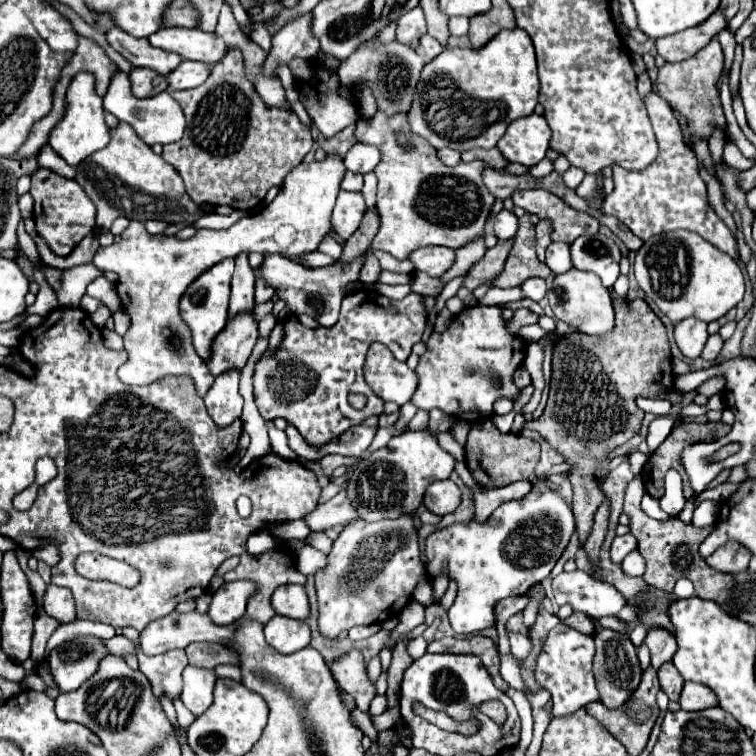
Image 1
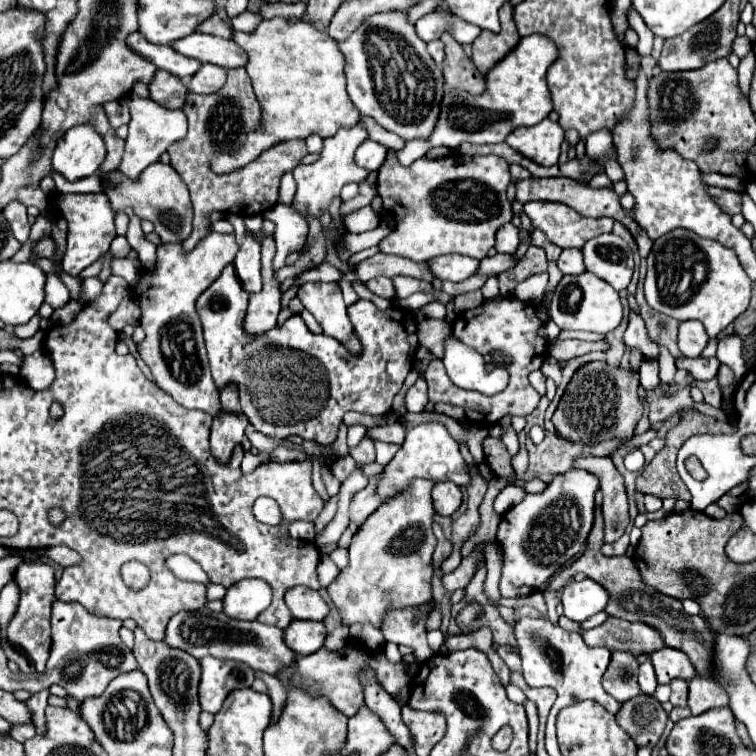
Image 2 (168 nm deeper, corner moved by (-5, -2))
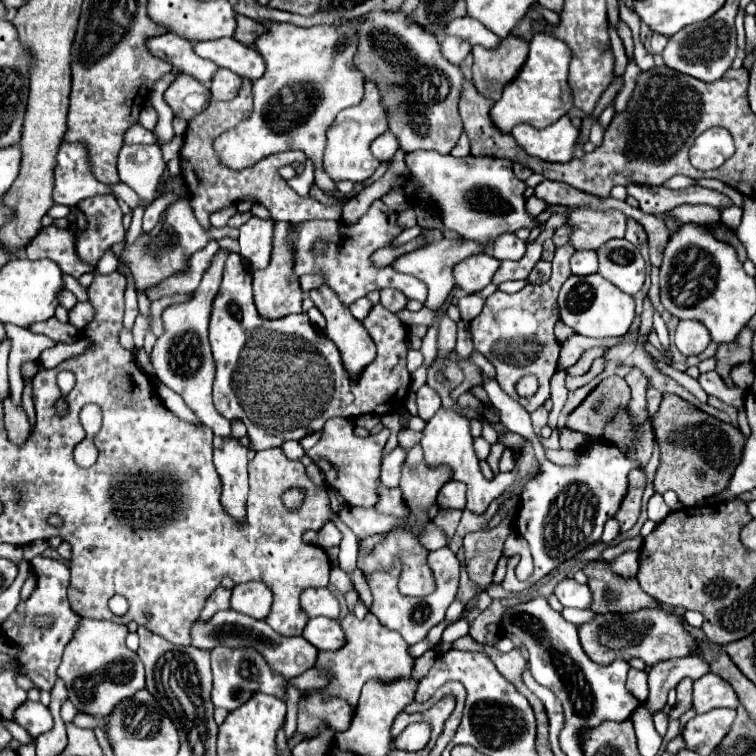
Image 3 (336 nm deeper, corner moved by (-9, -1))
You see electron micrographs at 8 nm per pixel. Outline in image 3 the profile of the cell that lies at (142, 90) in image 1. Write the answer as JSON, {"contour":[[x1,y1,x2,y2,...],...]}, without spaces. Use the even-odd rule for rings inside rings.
{"contour":[[180,74,166,90,164,98,170,104,170,108,174,110,176,118,192,120,198,112,208,108,210,88,208,88,208,84,202,84,188,74]]}

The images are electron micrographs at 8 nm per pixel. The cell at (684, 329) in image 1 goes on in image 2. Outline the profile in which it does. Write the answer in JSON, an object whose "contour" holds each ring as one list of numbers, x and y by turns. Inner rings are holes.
{"contour":[[682,321,678,331,678,347,684,357,700,357,708,343,708,333,704,333,704,325,700,321]]}

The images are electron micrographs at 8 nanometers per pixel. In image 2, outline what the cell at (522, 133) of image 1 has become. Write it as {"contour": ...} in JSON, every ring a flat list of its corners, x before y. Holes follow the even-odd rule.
{"contour":[[544,119,532,127,518,127,506,137,506,143,514,151,544,167,558,163,562,141,564,131,550,119]]}

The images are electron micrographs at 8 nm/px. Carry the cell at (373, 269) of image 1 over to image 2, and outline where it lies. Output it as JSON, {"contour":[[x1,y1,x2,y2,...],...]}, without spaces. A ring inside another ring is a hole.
{"contour":[[376,277,376,279,368,281,366,287,368,287,372,293,376,293,376,295,380,295,380,297,386,297,386,299,392,299,392,297,396,295,396,293,394,293,394,285,392,285,392,281,390,281,388,277]]}

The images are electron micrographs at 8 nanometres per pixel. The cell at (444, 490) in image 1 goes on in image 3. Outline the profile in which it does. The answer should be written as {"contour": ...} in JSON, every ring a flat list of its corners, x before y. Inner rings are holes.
{"contour":[[450,480,438,492,440,508,458,508,462,510,466,504,466,484,458,480]]}

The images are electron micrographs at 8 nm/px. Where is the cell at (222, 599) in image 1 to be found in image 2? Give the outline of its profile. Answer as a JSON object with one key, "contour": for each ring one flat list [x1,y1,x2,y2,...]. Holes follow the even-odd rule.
{"contour":[[242,579,232,585,224,595,224,613,232,619,256,619,264,611,272,597,270,585,262,579]]}

